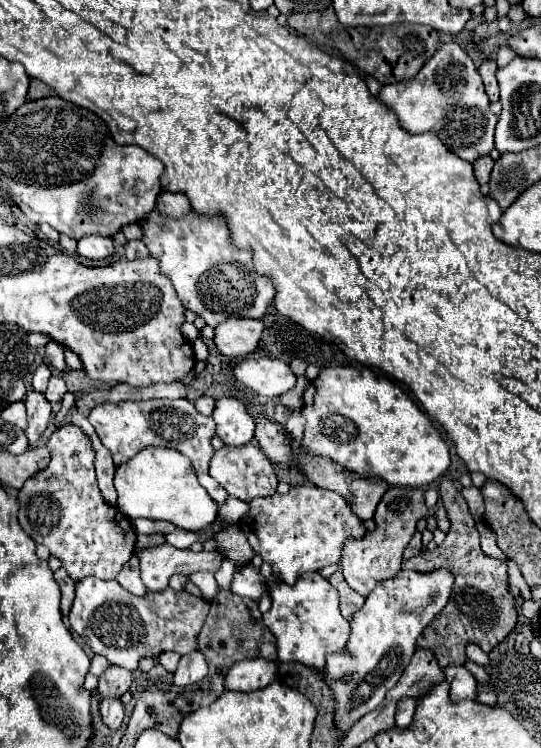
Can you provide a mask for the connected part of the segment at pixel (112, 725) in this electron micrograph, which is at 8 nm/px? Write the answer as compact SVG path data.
M117 700L117 702L101 702L99 712L101 712L103 724L105 724L111 732L119 730L119 726L121 726L121 722L123 722L123 704L121 704L121 700Z

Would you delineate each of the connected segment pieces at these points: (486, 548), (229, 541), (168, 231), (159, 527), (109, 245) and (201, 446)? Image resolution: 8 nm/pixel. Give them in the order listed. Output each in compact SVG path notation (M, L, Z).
M483 520L477 522L477 532L479 532L479 536L481 536L481 550L483 550L487 556L507 560L507 556L505 556L505 554L497 548L497 544L495 544L495 532L493 532Z
M231 526L231 528L225 528L221 530L217 536L217 550L229 558L235 566L245 566L253 560L253 550L245 538L245 534L241 534L241 530L237 526Z
M153 210L143 222L143 242L159 260L161 274L167 276L179 294L185 310L195 312L207 326L215 328L231 316L263 318L275 298L275 288L269 278L255 274L251 252L237 250L231 244L229 230L221 216L209 218L189 210L179 220L163 218Z
M139 518L132 521L132 524L135 528L137 534L155 534L155 533L162 533L162 534L169 534L177 528L174 524L165 521L152 521L143 518Z
M87 236L79 240L77 246L77 254L89 260L103 260L107 256L113 256L115 248L113 248L113 240L111 238L103 238L103 236Z
M187 398L177 400L145 400L145 402L117 402L117 404L99 404L91 410L89 422L93 424L97 436L101 438L103 446L111 452L115 466L121 466L129 462L139 450L147 446L159 446L159 448L175 448L181 454L185 454L199 478L199 482L205 486L209 496L223 504L227 500L227 492L209 476L209 460L213 456L211 440L215 436L215 420L211 416L203 416L197 412L195 404Z

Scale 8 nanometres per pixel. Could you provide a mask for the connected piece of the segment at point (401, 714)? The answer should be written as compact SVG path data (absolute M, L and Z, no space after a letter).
M415 698L399 700L397 712L395 712L395 724L397 724L399 728L409 728L409 726L411 726L413 714L415 714L415 704L417 704Z

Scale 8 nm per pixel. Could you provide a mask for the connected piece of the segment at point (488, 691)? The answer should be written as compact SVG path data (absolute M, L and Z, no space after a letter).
M479 686L479 690L477 690L477 700L479 700L481 704L491 704L491 706L495 706L495 702L497 702L495 690L493 690L491 686Z

